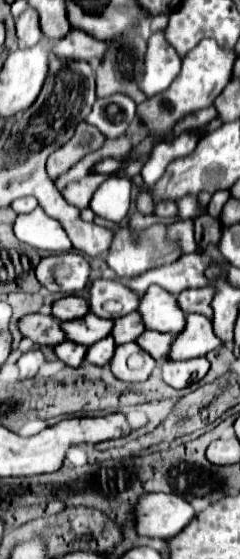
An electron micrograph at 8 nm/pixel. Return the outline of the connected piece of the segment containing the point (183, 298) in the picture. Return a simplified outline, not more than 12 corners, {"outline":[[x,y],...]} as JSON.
{"outline":[[189,288],[179,294],[187,312],[211,318],[211,288]]}

